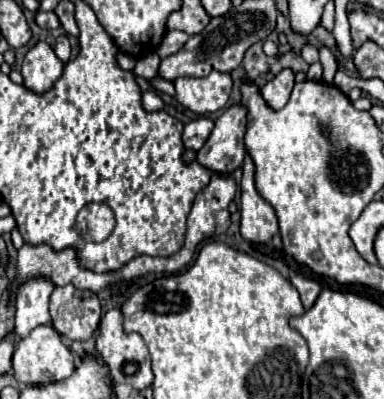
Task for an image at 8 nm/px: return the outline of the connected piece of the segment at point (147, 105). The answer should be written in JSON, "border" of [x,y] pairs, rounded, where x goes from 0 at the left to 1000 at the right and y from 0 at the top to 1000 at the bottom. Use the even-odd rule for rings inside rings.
{"border":[[[375,231],[370,236],[370,256],[375,256],[375,276],[385,276],[385,281],[401,281],[401,276],[422,276],[427,271],[422,246],[406,231]]]}

